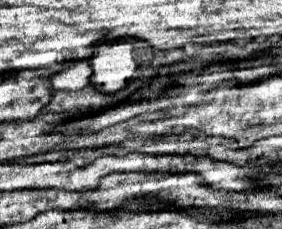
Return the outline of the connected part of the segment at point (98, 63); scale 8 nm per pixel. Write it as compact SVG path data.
M139 39L116 40L113 42L105 42L98 46L98 51L90 59L92 67L91 85L102 93L114 94L125 88L133 79L133 63L128 63L128 53L132 54L133 50L138 48L146 48L147 42Z

